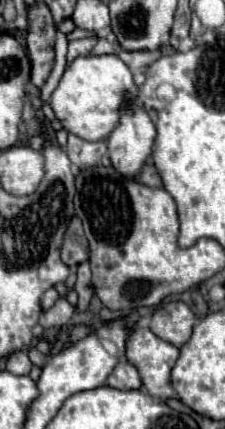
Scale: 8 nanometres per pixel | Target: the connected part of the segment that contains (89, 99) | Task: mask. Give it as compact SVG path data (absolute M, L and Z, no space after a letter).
M78 56L66 66L58 88L52 92L50 106L56 118L62 122L64 130L68 130L70 134L92 142L104 140L116 128L118 118L124 112L124 92L132 88L132 74L118 56Z

